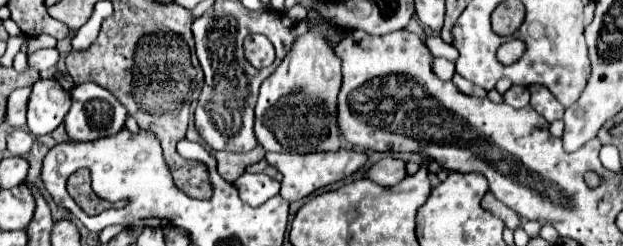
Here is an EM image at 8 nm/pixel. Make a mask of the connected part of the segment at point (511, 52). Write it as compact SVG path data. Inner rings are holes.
M511 39L507 41L503 47L499 47L497 51L497 59L503 63L503 65L511 65L515 63L519 57L523 57L525 53L525 43L521 39Z

